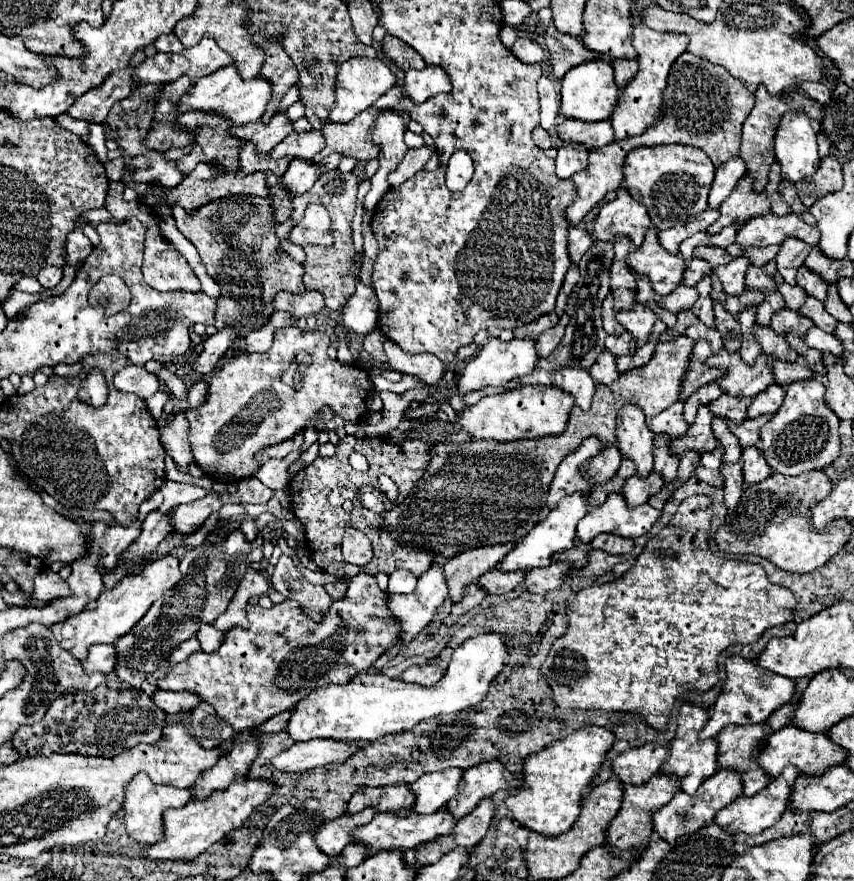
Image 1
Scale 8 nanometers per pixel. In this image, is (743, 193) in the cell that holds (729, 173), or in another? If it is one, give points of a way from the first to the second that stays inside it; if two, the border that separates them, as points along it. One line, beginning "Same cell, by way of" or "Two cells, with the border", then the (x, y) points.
Two cells, with the border (719, 210), (721, 203), (733, 192), (735, 185), (746, 174)

